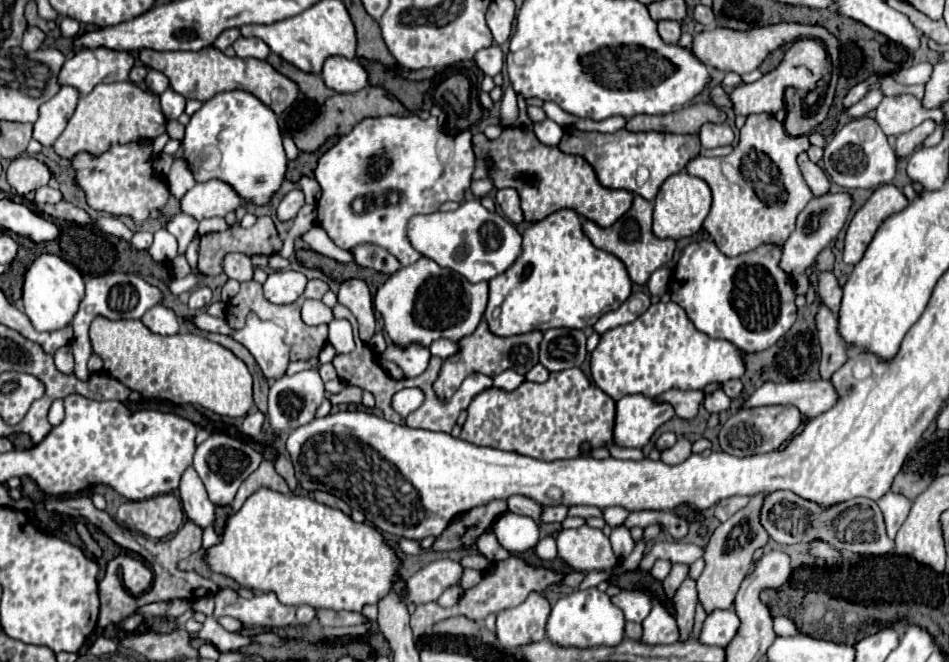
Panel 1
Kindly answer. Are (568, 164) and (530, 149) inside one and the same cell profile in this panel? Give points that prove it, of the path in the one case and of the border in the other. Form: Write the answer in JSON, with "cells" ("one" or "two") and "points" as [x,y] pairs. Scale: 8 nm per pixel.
{"cells":"one","points":[[545,169]]}

